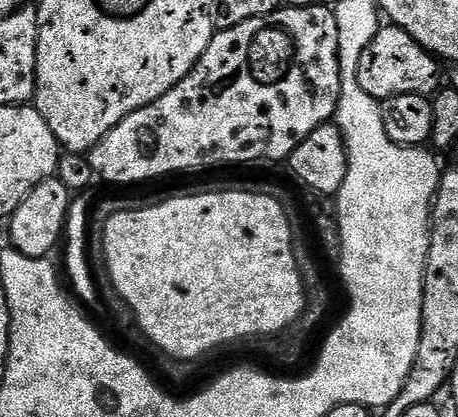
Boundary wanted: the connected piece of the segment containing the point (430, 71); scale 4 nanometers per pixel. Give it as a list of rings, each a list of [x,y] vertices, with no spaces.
[[[394,26],[380,27],[379,32],[365,46],[365,54],[361,54],[361,66],[355,73],[361,82],[361,90],[380,102],[400,96],[401,94],[417,94],[430,97],[439,91],[440,61],[422,48],[413,37],[405,34],[405,30]]]

